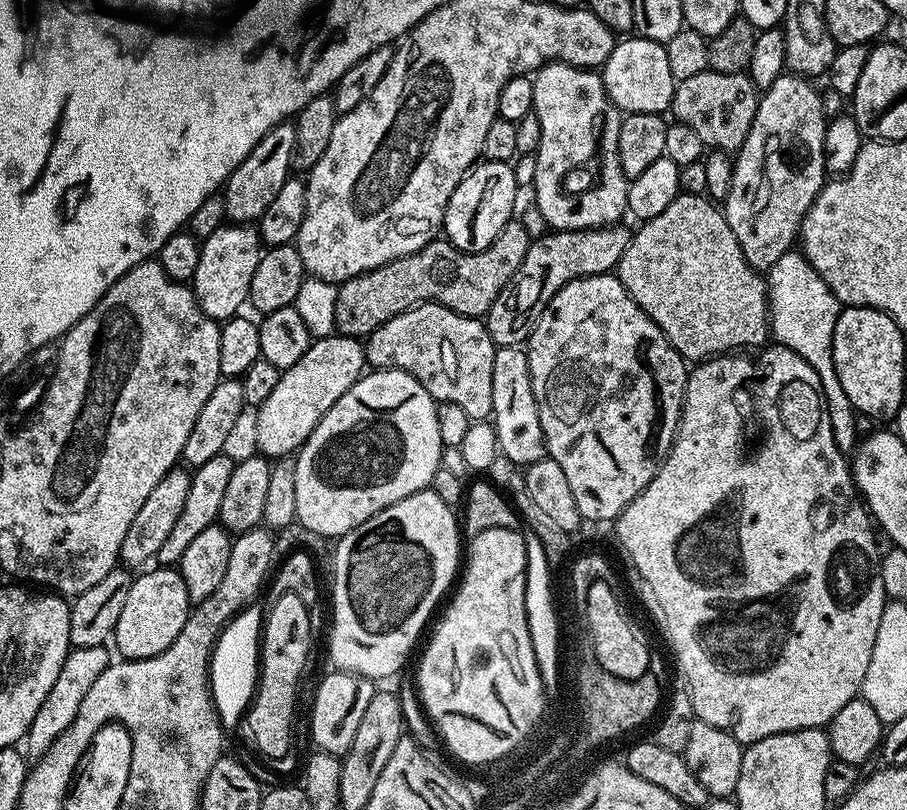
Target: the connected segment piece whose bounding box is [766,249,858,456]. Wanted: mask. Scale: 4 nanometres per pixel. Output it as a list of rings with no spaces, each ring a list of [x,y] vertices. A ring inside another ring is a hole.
[[[792,249],[784,254],[774,266],[767,269],[766,287],[770,317],[770,332],[781,347],[794,350],[818,374],[826,398],[827,414],[830,416],[834,442],[840,453],[849,455],[858,442],[856,420],[858,416],[834,370],[833,334],[842,305],[825,284],[801,251]]]

